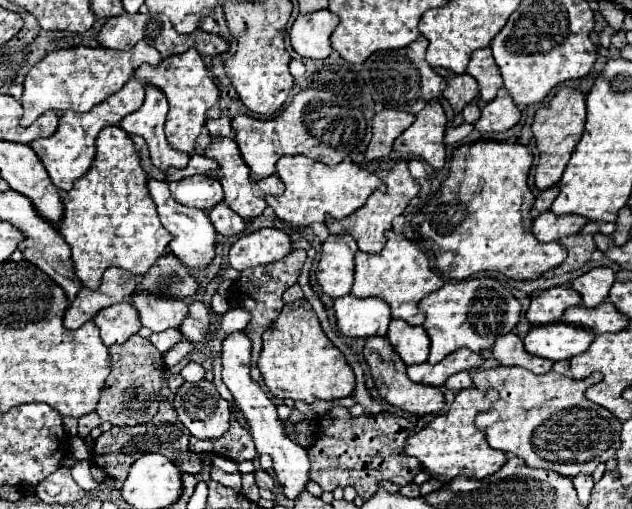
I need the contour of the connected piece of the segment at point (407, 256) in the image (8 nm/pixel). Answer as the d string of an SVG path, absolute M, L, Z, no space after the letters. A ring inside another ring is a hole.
M386 231L386 247L376 253L356 253L356 273L354 273L354 285L352 295L354 297L380 297L388 301L392 309L392 317L402 319L410 325L422 325L424 323L424 311L418 309L418 303L428 293L440 289L444 281L430 269L428 255L420 251L414 243L406 239L406 235L398 235L394 231Z

